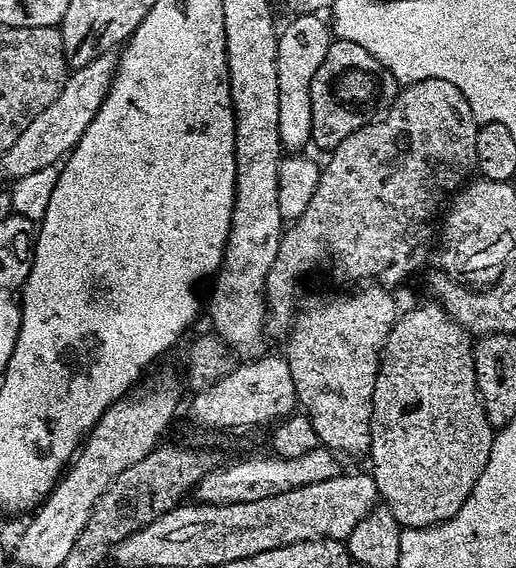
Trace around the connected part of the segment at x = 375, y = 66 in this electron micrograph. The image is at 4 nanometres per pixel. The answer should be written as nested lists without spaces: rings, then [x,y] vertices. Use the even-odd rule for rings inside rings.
[[[333,40],[327,48],[327,56],[311,80],[312,145],[322,146],[325,152],[332,152],[340,142],[347,140],[347,136],[351,136],[351,132],[363,128],[371,121],[382,109],[381,101],[392,103],[398,93],[399,83],[393,73],[379,64],[379,60],[375,60],[367,48],[351,44],[351,40]]]

